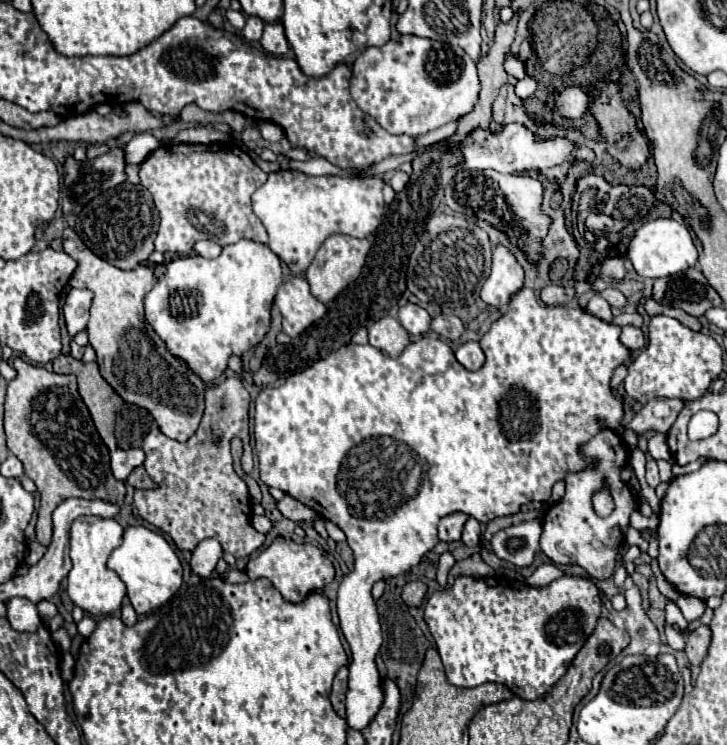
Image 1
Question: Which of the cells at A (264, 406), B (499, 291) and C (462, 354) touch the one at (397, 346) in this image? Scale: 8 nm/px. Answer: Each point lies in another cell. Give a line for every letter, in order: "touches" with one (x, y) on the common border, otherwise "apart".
A: touches (387, 354)
B: apart
C: apart

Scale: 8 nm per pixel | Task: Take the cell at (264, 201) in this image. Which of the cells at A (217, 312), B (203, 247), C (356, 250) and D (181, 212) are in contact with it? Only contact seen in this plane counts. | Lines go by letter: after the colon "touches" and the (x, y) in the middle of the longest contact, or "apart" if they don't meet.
A: touches (275, 254)
B: apart
C: touches (327, 238)
D: touches (256, 214)

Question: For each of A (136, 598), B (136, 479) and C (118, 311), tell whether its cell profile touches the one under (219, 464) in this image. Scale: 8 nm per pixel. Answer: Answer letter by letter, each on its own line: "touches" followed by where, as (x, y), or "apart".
A: touches (155, 529)
B: touches (150, 480)
C: touches (194, 431)

